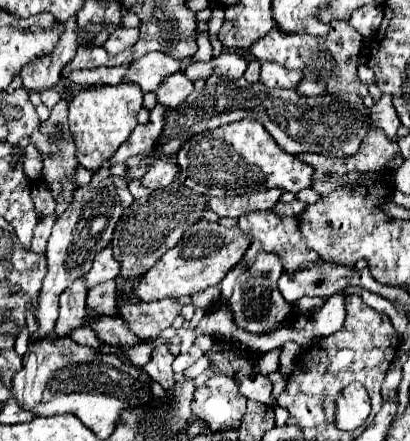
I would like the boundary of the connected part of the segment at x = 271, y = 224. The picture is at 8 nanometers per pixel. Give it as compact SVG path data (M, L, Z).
M274 210L252 212L252 214L244 214L238 218L238 228L252 236L252 244L238 266L242 272L248 270L248 266L252 266L258 252L272 252L272 254L280 256L284 272L296 272L308 262L320 262L320 256L306 246L304 236L300 234L300 222L296 216L278 216Z

